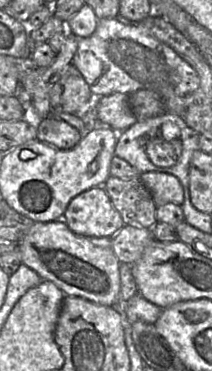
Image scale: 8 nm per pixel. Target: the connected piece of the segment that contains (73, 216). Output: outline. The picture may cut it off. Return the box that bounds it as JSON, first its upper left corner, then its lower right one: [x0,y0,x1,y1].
[62,186,125,237]

